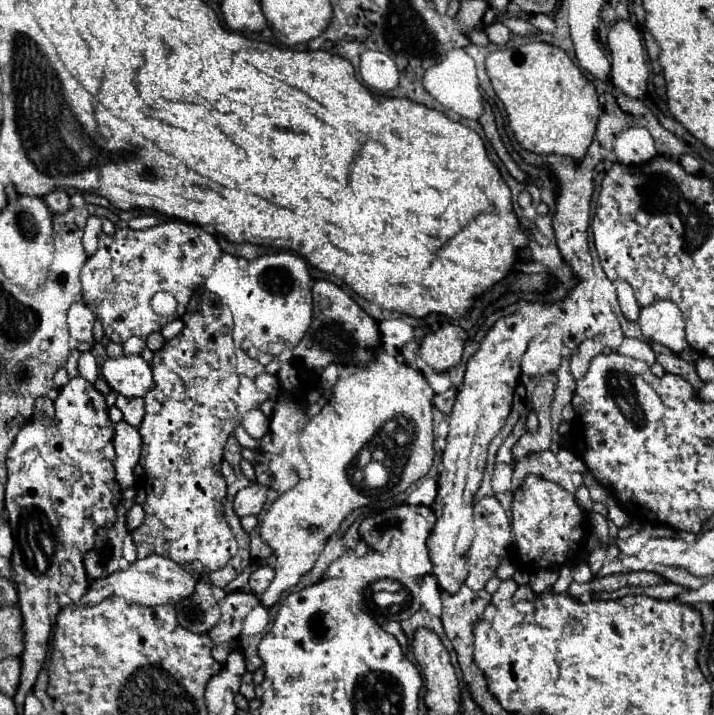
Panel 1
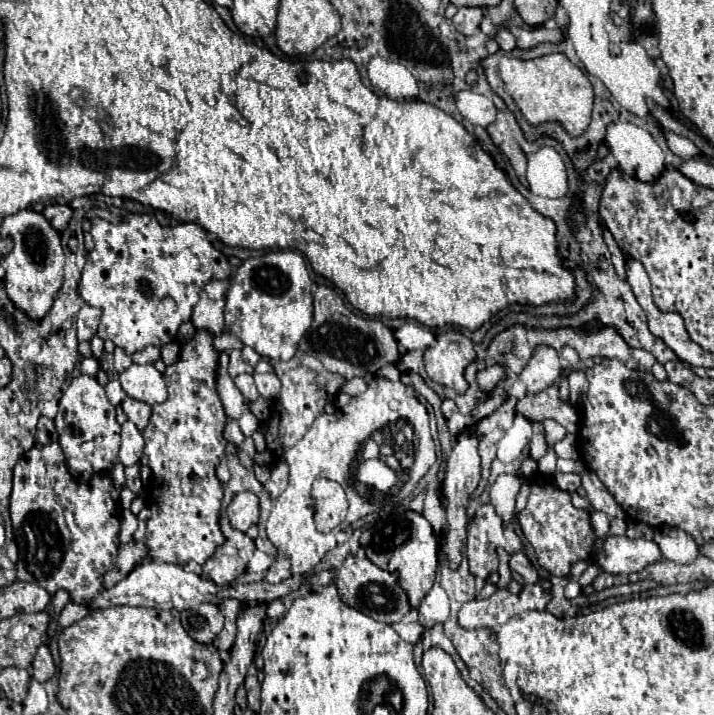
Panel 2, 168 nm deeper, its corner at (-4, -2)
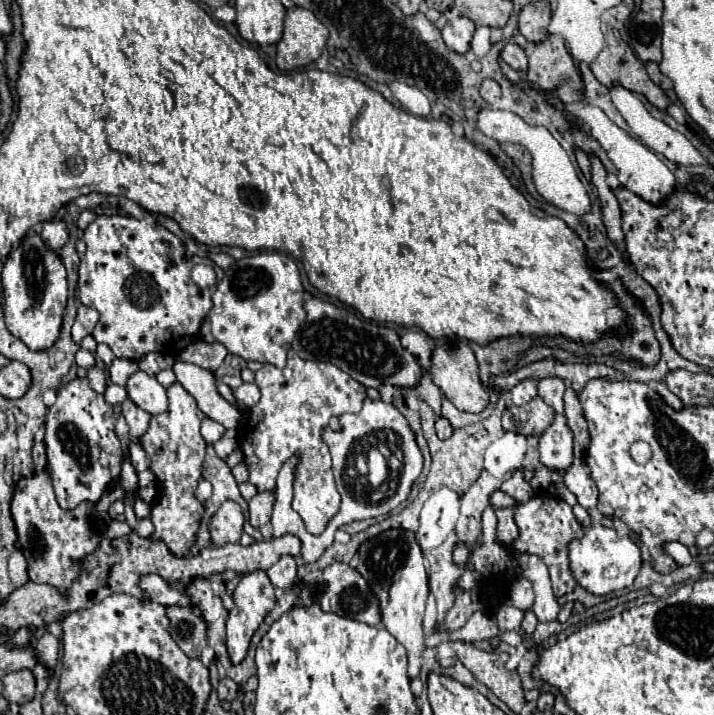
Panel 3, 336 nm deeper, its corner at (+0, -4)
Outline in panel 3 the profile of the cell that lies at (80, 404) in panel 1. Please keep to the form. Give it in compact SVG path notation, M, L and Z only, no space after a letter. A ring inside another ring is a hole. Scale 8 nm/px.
M75 379L57 391L57 401L45 419L47 469L61 509L75 509L81 501L97 503L99 497L117 483L121 473L121 441L115 431L113 407L95 393L87 379Z

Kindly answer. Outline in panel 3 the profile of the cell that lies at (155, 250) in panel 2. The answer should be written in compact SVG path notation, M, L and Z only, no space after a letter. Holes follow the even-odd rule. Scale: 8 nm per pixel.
M147 213L143 219L129 215L101 215L85 229L83 239L87 243L87 253L79 265L79 299L83 305L99 311L101 315L93 331L97 343L109 345L117 359L137 361L141 355L153 351L163 355L177 355L189 343L193 343L191 339L197 339L201 323L207 319L209 309L213 307L213 289L199 289L191 281L191 269L197 263L211 265L215 267L217 279L223 277L223 269L219 269L211 259L189 257L183 241L159 225L151 213Z

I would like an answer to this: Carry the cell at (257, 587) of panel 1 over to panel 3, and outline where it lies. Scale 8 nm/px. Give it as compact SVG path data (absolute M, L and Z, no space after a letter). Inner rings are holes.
M285 555L273 567L267 569L267 575L269 575L269 579L271 579L271 583L275 587L285 591L285 589L289 589L293 585L293 581L297 577L297 563L295 563L295 559L291 555Z

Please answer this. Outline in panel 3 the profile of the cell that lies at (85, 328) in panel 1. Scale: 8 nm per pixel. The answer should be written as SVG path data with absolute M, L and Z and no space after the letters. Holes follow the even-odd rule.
M79 305L77 319L75 319L75 325L73 325L73 341L81 343L81 339L85 335L91 335L95 325L97 325L97 321L99 321L99 313L95 309Z

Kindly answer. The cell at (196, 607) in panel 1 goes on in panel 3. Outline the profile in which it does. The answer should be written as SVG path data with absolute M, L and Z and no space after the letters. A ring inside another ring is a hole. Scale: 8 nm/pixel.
M169 607L169 635L179 645L179 649L193 659L201 657L203 647L207 645L207 625L205 621L195 615L191 609Z

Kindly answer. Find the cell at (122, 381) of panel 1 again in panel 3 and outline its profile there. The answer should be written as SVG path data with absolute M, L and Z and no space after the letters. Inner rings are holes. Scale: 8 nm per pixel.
M143 371L129 377L127 393L129 393L129 399L139 409L143 409L151 415L165 413L165 409L167 409L167 391L165 391L165 387L155 377L149 377Z

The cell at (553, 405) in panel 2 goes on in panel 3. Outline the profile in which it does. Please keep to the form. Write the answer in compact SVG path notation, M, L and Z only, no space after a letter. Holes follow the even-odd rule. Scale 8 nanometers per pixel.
M535 397L527 405L509 407L503 413L501 423L505 431L521 433L525 437L541 435L553 423L553 409L541 397Z

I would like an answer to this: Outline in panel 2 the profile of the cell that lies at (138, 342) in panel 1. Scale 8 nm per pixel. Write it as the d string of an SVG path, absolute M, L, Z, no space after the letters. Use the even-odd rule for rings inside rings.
M149 345L143 351L135 351L131 355L131 359L133 359L133 363L153 363L155 359L159 359L159 347Z

